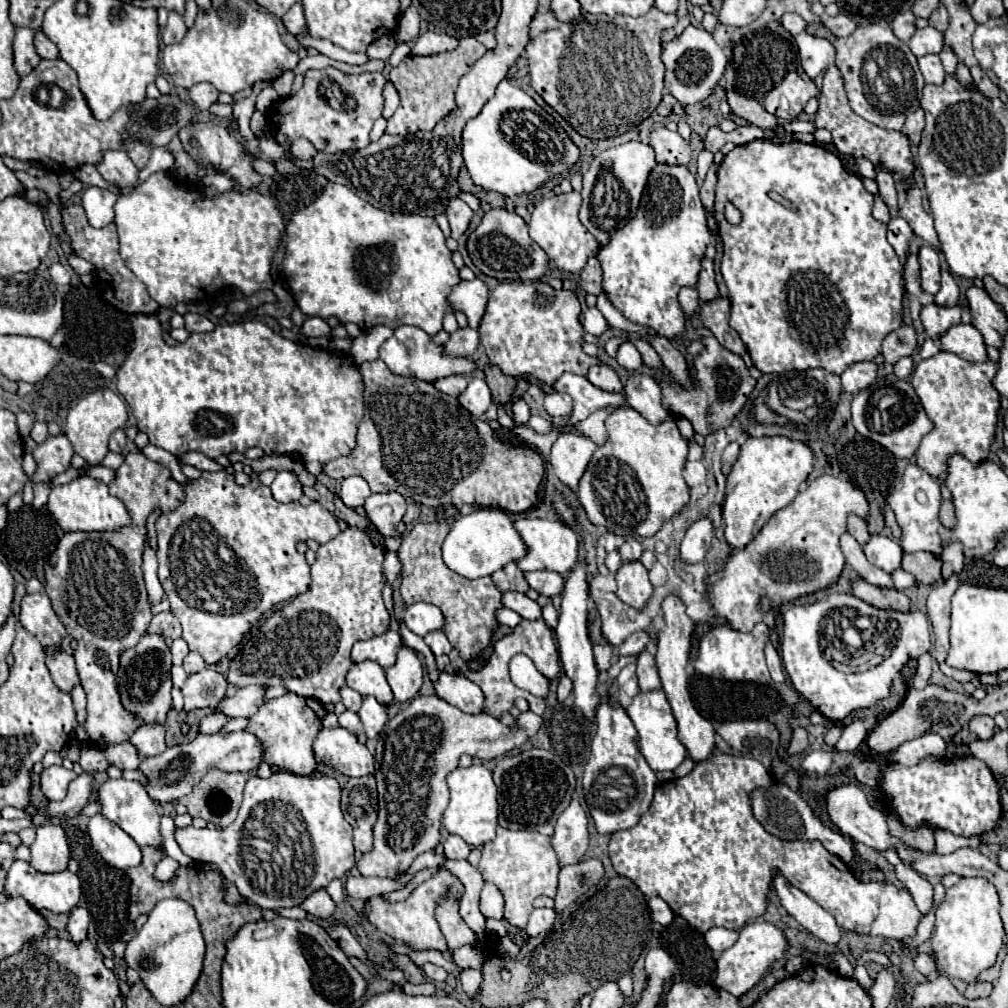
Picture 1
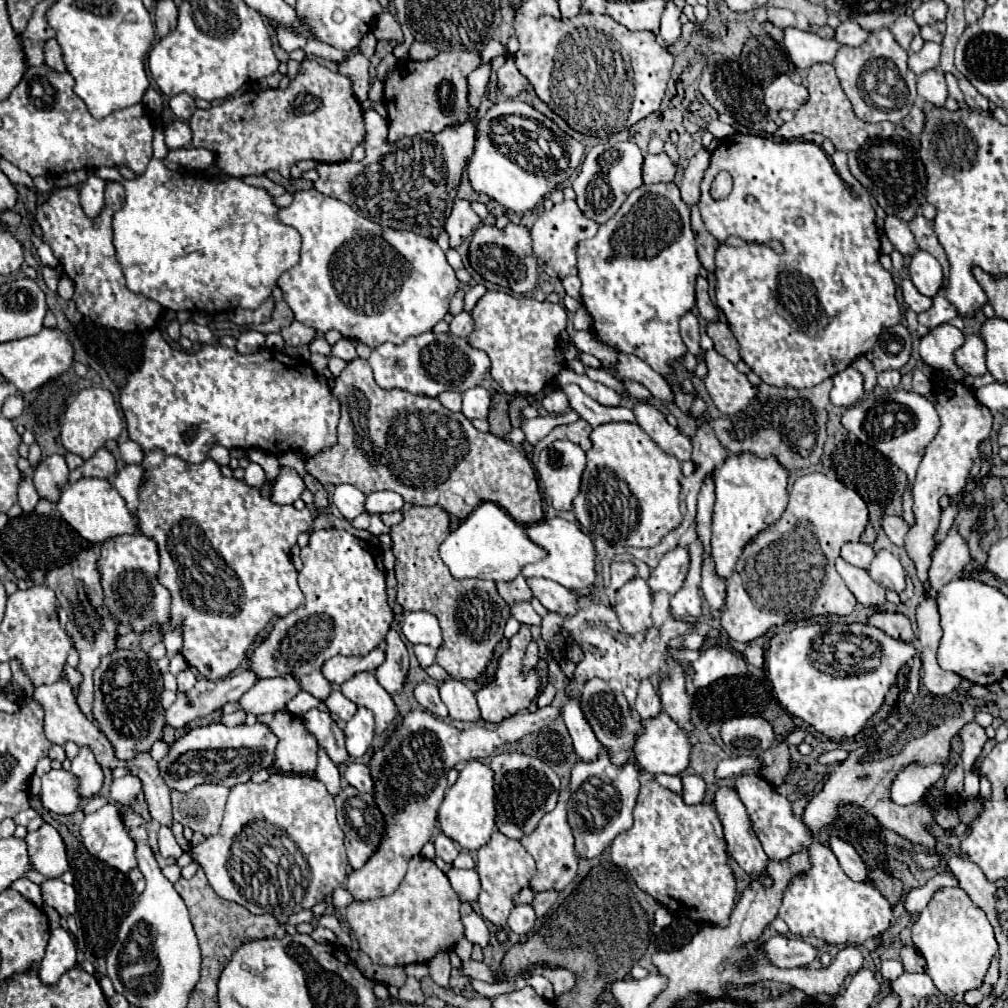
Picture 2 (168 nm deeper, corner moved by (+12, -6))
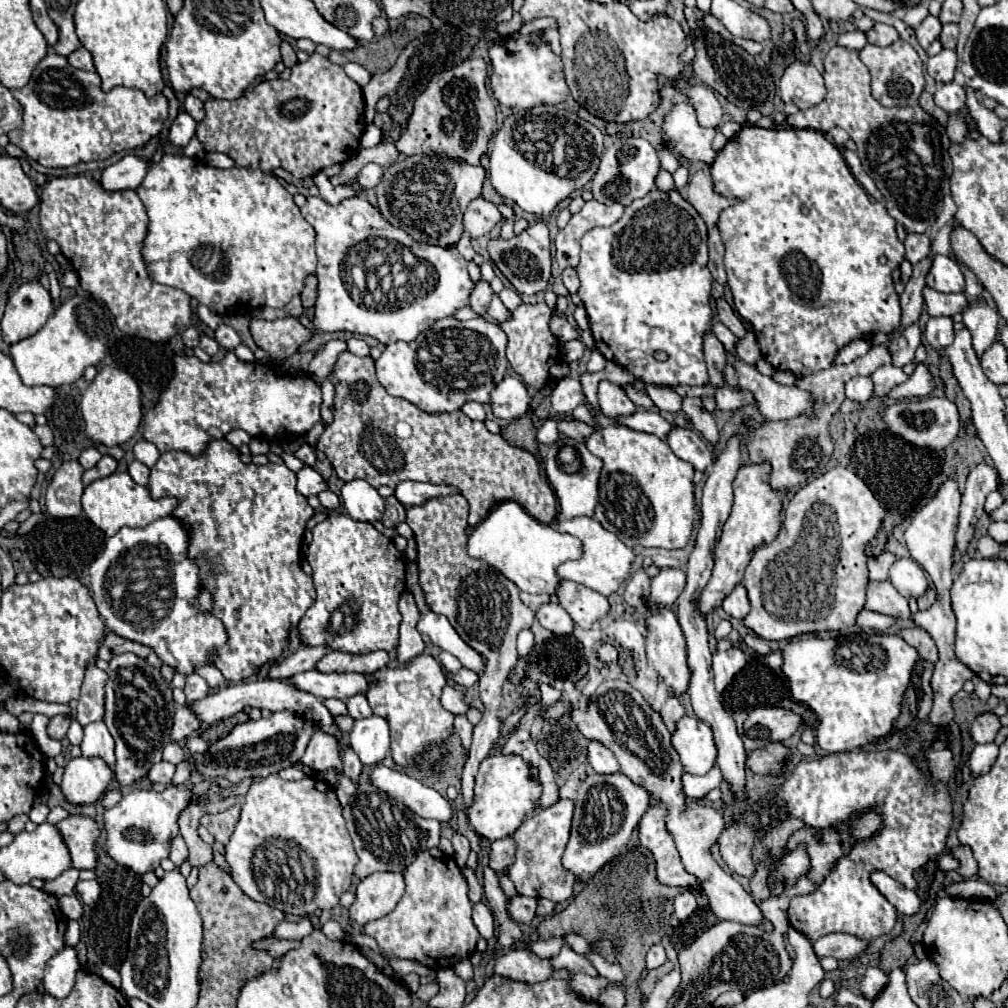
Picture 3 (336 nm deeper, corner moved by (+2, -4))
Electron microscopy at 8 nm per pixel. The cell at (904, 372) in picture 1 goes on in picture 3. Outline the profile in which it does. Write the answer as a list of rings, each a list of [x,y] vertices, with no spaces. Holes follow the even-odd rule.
[[[883,365],[871,375],[875,383],[875,395],[887,395],[895,385],[905,383],[909,377],[903,373],[903,369],[893,365]]]

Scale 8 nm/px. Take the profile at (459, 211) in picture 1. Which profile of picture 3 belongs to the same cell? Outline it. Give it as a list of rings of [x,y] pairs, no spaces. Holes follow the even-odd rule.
[[[477,197],[469,203],[469,207],[463,215],[463,231],[471,239],[477,239],[477,237],[487,235],[499,221],[501,221],[501,215],[499,215],[497,207],[489,201],[485,201],[483,197]]]

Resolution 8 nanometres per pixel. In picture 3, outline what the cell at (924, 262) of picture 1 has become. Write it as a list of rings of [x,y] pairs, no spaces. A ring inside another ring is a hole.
[[[935,255],[927,273],[927,287],[941,293],[961,293],[965,279],[953,259],[949,259],[947,255]]]

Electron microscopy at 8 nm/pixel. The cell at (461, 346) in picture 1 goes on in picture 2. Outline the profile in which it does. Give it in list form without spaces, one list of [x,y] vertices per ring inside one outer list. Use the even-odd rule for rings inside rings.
[[[461,311],[459,315],[453,317],[453,321],[451,321],[451,333],[453,335],[469,337],[471,331],[473,331],[473,317],[469,311]]]

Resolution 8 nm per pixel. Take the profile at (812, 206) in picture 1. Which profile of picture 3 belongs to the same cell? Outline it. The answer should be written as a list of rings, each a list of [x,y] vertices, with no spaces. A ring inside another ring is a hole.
[[[743,127],[735,137],[727,141],[727,145],[717,153],[717,159],[711,167],[711,177],[715,191],[725,197],[737,197],[739,203],[727,207],[721,211],[719,217],[719,231],[725,243],[725,269],[727,269],[727,283],[733,293],[735,309],[737,313],[751,323],[753,333],[757,337],[757,343],[761,347],[763,357],[779,371],[791,371],[797,379],[811,375],[821,369],[829,369],[835,361],[835,355],[841,347],[849,345],[855,339],[867,339],[875,333],[891,333],[901,325],[901,307],[899,307],[899,295],[895,291],[893,283],[893,269],[901,263],[905,257],[903,243],[897,239],[895,233],[895,221],[889,217],[885,203],[875,203],[871,195],[855,181],[855,177],[849,171],[849,165],[843,159],[843,153],[821,133],[813,129],[761,129],[761,127]],[[881,257],[887,257],[887,263],[879,263]],[[823,259],[823,261],[821,261]],[[823,267],[823,271],[821,271]],[[851,269],[855,275],[851,275]],[[845,281],[845,285],[843,285]],[[789,283],[789,285],[787,285]],[[791,289],[791,291],[789,291]],[[805,305],[805,307],[803,307]]]

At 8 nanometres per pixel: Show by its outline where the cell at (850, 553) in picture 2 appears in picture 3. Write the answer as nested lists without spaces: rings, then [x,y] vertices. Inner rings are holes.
[[[883,551],[877,557],[867,559],[867,569],[869,569],[869,579],[871,581],[885,581],[889,577],[889,567],[895,563],[895,555],[889,551]]]

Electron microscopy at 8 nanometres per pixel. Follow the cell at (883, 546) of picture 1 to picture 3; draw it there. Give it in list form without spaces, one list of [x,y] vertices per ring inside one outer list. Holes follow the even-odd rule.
[[[897,559],[889,569],[889,581],[903,597],[921,597],[927,589],[923,567],[913,559]]]

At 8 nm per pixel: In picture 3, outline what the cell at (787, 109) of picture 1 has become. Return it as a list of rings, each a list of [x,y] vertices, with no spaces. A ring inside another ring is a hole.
[[[795,61],[789,65],[779,81],[779,93],[785,103],[795,103],[799,109],[809,109],[825,99],[825,85],[821,73]]]

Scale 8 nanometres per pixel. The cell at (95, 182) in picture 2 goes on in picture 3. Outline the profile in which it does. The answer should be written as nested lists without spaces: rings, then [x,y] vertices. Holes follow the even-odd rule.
[[[125,155],[121,161],[109,165],[103,171],[101,185],[109,193],[115,193],[119,189],[137,189],[147,175],[147,169],[147,161],[135,155]]]

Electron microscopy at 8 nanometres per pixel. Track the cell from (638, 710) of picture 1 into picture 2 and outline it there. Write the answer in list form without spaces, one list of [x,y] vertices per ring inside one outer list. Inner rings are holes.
[[[663,711],[655,719],[643,721],[645,733],[635,745],[637,763],[651,775],[679,775],[689,765],[691,741],[689,735]]]

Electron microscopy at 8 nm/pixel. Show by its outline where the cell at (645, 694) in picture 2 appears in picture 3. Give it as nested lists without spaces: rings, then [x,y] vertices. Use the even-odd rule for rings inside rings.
[[[669,697],[669,699],[667,699],[667,705],[663,705],[663,709],[661,709],[659,713],[661,713],[667,729],[669,729],[669,731],[675,731],[675,723],[685,715],[685,709],[683,709],[683,705],[679,703],[677,697]]]

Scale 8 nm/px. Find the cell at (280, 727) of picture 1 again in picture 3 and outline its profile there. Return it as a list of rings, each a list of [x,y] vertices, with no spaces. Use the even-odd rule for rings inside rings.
[[[313,733],[305,755],[301,757],[301,763],[313,771],[325,771],[325,769],[339,769],[341,771],[341,759],[339,759],[339,743],[335,737],[327,733]]]

